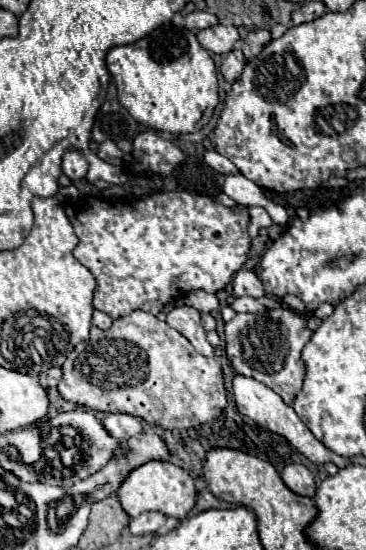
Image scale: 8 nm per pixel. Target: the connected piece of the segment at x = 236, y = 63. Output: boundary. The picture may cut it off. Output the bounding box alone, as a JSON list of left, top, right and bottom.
[220,49,246,83]

